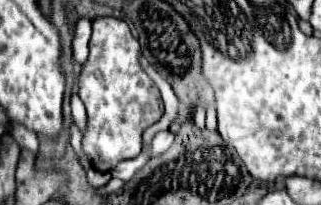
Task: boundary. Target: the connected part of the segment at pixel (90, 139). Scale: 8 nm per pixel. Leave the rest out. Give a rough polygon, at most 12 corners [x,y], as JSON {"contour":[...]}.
{"contour":[[95,19],[79,75],[97,171],[141,153],[159,89],[125,21]]}

